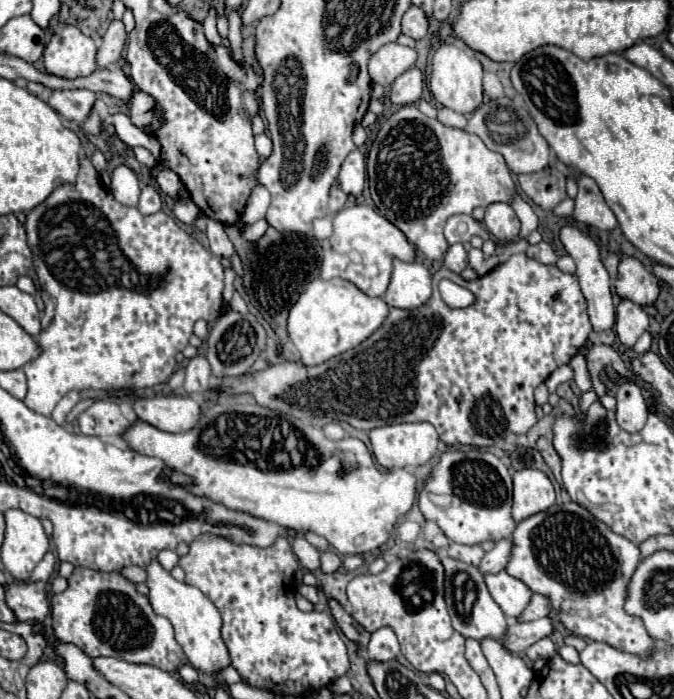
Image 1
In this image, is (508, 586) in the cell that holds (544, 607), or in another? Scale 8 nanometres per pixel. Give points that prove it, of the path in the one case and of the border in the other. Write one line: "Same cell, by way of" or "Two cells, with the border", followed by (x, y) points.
Two cells, with the border (515, 621), (516, 618), (519, 617), (519, 615), (525, 610), (525, 607), (527, 607), (528, 602), (531, 600), (531, 597), (534, 594)

